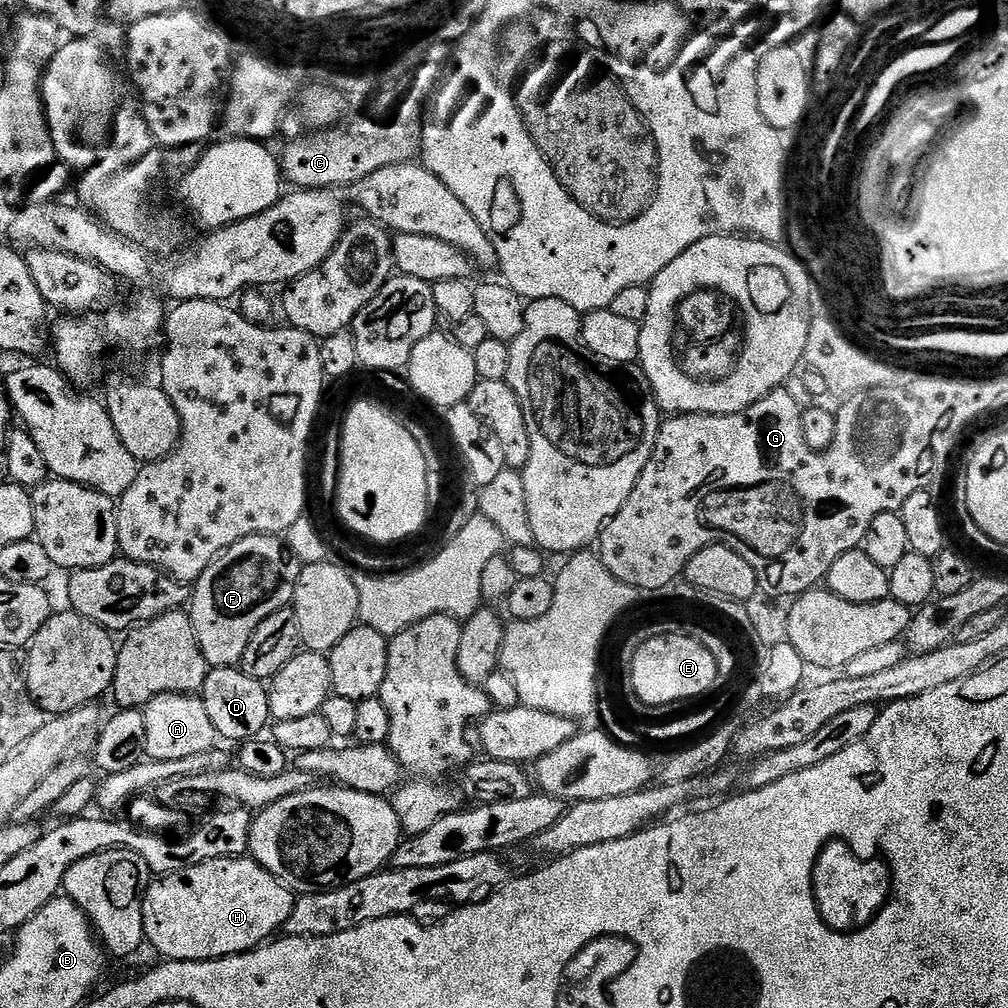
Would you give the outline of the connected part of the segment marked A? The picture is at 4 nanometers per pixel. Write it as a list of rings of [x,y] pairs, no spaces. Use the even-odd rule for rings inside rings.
[[[162,694],[143,705],[146,722],[144,751],[151,760],[181,760],[206,754],[217,747],[218,737],[214,722],[206,712],[203,699],[196,694]]]

